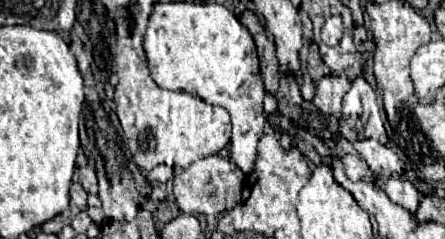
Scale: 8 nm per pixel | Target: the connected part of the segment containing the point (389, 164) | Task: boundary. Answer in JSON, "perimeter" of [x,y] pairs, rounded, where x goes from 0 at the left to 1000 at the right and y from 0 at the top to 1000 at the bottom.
{"perimeter":[[[827,582],[827,590],[800,590],[796,598],[796,623],[822,665],[827,699],[836,707],[836,724],[845,732],[858,732],[858,741],[890,741],[890,732],[903,732],[908,715],[908,682],[894,665],[894,649],[854,607],[849,590],[840,582]]]}

